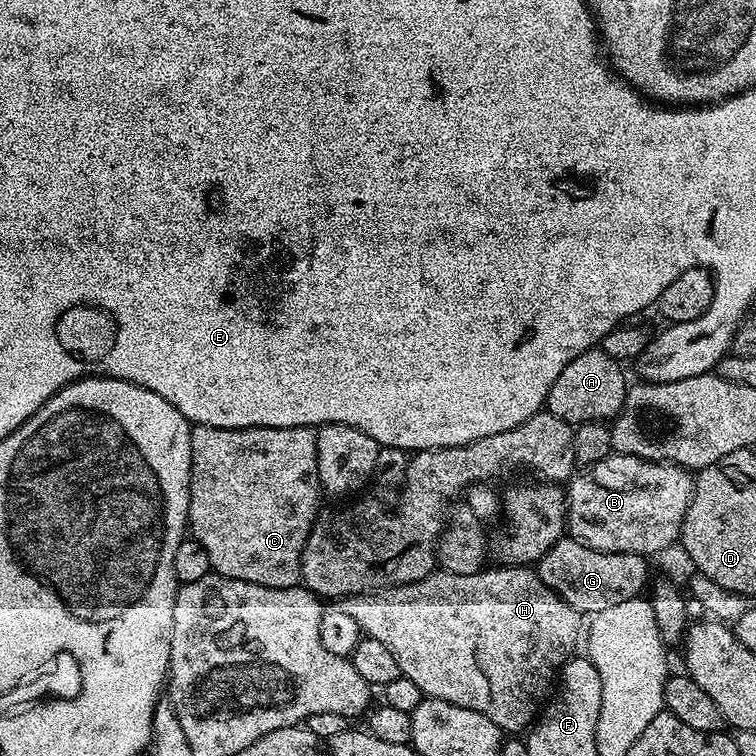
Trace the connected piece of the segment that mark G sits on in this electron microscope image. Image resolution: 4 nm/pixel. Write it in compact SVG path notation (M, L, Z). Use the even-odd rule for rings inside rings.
M561 538L538 561L538 571L542 582L556 591L574 611L595 614L610 606L618 606L618 602L637 599L643 593L640 591L643 588L645 591L650 584L648 563L638 554L599 552L577 540Z

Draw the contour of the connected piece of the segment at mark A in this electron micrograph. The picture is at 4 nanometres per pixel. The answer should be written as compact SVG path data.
M603 347L588 348L578 354L578 358L571 360L562 370L562 374L558 374L558 378L554 378L548 391L547 411L573 426L615 420L626 402L630 387L630 380L624 377L620 368L623 368L621 361L610 358L610 354L606 354Z

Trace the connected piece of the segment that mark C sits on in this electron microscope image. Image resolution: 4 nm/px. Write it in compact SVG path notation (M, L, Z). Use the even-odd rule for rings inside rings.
M195 425L190 434L192 451L192 473L190 474L190 506L188 507L188 528L191 539L196 540L206 550L210 558L212 572L217 576L234 578L242 582L254 582L258 586L271 588L295 588L301 583L300 559L306 546L306 538L321 511L320 496L322 489L318 478L318 446L316 445L316 428L290 426L289 428L211 428Z

